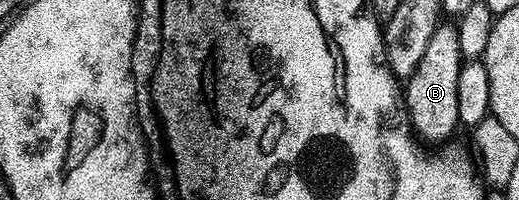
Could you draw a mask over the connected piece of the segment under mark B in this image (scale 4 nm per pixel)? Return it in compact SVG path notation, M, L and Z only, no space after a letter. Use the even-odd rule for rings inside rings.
M444 21L436 26L434 33L430 37L430 42L426 45L426 53L422 53L422 61L418 61L414 73L407 76L406 79L406 83L408 83L408 91L406 87L406 115L410 120L411 126L415 129L421 140L429 139L432 143L441 142L440 144L445 142L443 139L455 127L458 127L460 123L460 118L458 117L458 73L460 72L462 56L460 54L460 46L458 45L456 23L448 22L450 23Z

